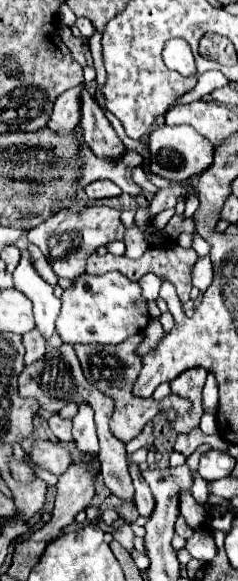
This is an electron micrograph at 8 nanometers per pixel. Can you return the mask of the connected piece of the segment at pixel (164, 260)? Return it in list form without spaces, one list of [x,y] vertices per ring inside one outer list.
[[[162,243],[160,247],[150,247],[140,259],[128,259],[128,257],[116,257],[116,255],[104,255],[104,257],[100,257],[100,255],[90,255],[90,259],[88,259],[88,275],[104,275],[104,273],[108,273],[108,271],[118,271],[118,273],[122,273],[124,277],[128,277],[130,281],[138,281],[142,275],[146,275],[146,273],[154,273],[154,275],[158,275],[158,277],[162,277],[162,279],[166,279],[166,281],[170,281],[174,287],[176,287],[176,293],[178,293],[178,297],[180,297],[180,301],[182,303],[186,303],[188,299],[190,299],[190,289],[192,289],[192,277],[190,277],[190,273],[192,273],[192,267],[196,265],[196,261],[198,261],[198,255],[196,255],[196,251],[194,249],[184,249],[184,247],[180,247],[180,245],[166,245],[166,243]]]

